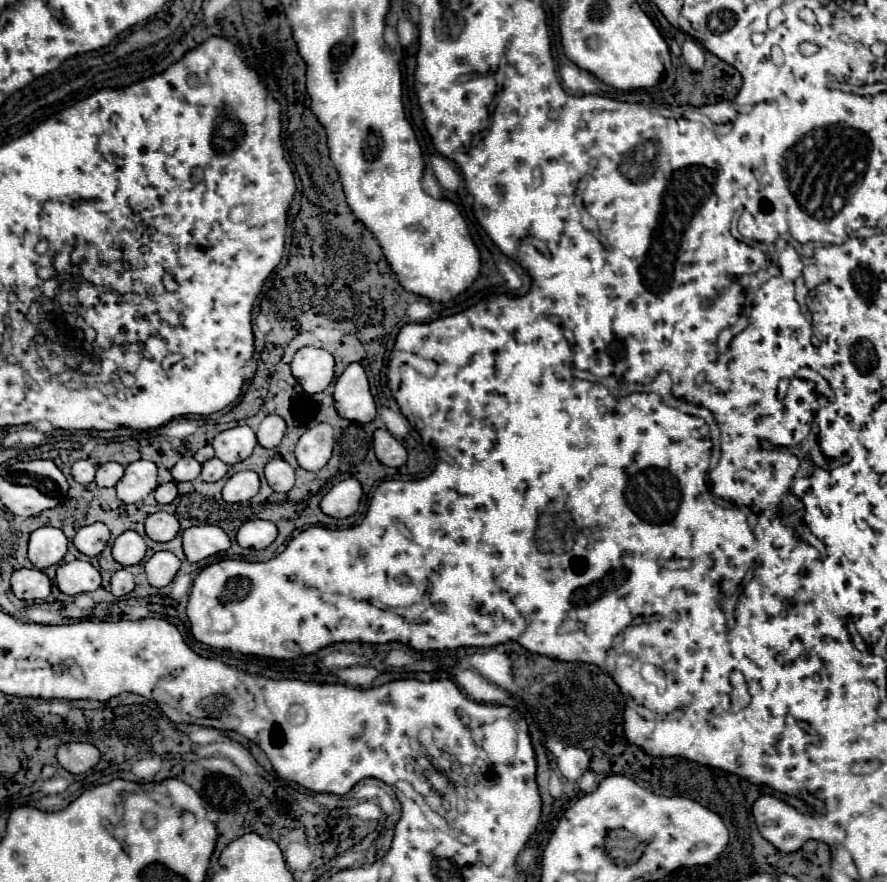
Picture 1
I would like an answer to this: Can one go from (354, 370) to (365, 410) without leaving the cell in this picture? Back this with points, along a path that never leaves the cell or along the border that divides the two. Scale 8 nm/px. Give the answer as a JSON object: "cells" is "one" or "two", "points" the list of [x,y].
{"cells":"one","points":[[355,391]]}

